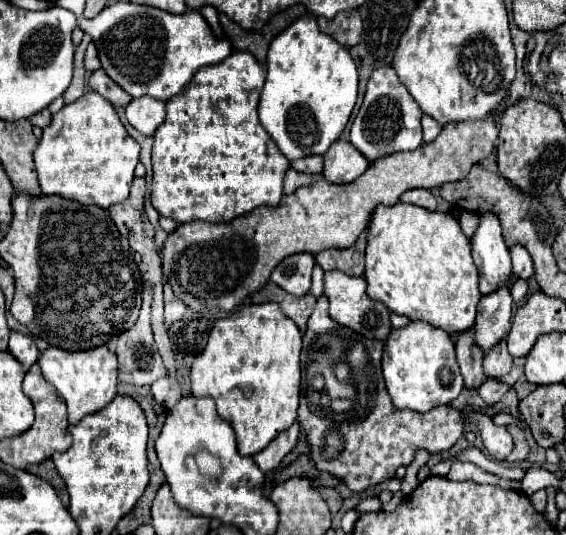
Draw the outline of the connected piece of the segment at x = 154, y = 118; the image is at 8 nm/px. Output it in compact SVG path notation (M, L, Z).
M134 98L126 108L128 122L144 136L154 136L156 128L164 122L164 102L154 98Z

